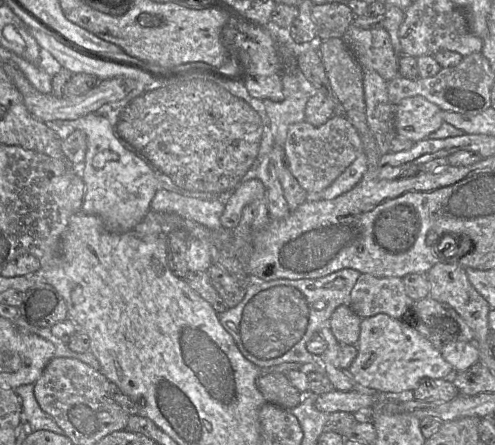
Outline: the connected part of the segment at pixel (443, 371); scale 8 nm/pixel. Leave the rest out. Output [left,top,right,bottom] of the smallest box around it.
[347,314,454,396]

